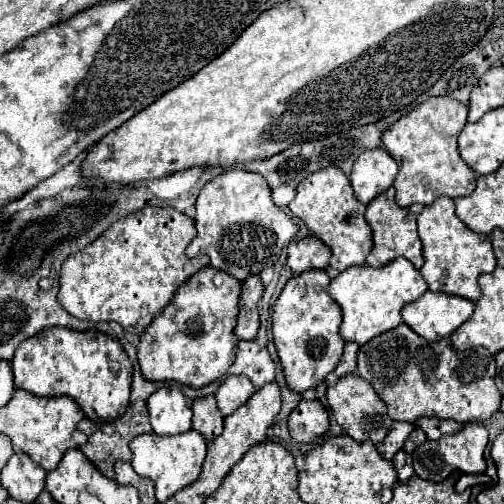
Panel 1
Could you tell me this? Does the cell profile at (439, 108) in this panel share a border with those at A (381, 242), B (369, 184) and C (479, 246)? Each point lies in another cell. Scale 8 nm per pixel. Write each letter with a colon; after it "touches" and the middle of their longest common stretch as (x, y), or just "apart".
A: touches (402, 205)
B: touches (395, 161)
C: touches (438, 197)

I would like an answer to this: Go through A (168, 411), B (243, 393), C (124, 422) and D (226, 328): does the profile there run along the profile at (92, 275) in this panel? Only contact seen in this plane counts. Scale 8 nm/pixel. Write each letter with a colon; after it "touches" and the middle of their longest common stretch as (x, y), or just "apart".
A: apart
B: apart
C: apart
D: touches (173, 296)

